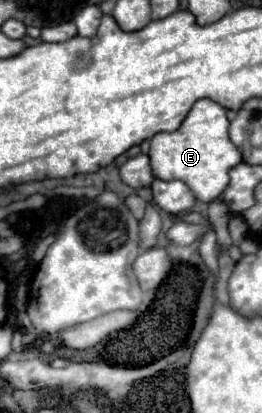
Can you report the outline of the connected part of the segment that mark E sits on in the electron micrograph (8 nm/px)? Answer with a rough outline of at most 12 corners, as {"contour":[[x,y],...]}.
{"contour":[[198,100],[150,140],[152,172],[212,202],[242,162],[226,108]]}

